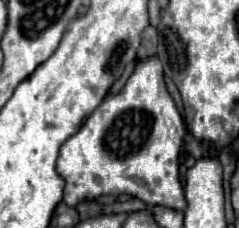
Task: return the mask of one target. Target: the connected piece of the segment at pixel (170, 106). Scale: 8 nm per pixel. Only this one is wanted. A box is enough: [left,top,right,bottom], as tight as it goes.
[58,56,186,208]

